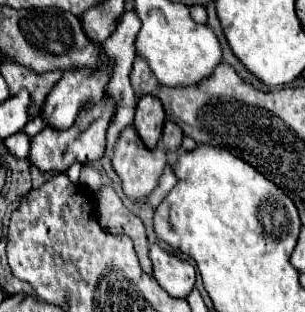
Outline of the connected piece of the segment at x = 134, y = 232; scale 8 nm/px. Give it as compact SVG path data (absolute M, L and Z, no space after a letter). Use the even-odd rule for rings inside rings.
M103 187L99 189L99 203L97 203L97 219L99 225L113 235L127 235L131 237L137 257L141 261L141 267L145 273L151 275L151 261L149 261L149 243L145 237L145 227L137 215L133 215L121 199L115 195L113 189ZM101 209L101 213L99 213ZM101 217L101 219L99 219Z

